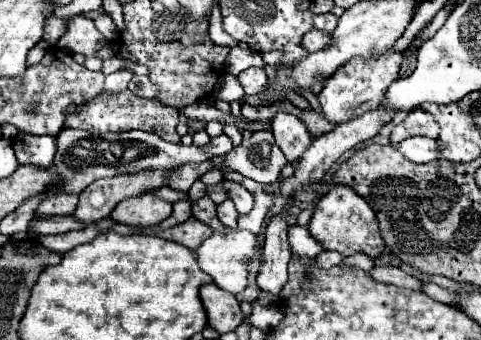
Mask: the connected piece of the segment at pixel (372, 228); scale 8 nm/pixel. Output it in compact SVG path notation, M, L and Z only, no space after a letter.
M332 185L332 189L316 203L312 221L308 225L310 235L322 243L324 249L332 249L346 255L362 251L370 257L378 257L384 251L384 241L380 237L378 219L372 207L348 185Z

